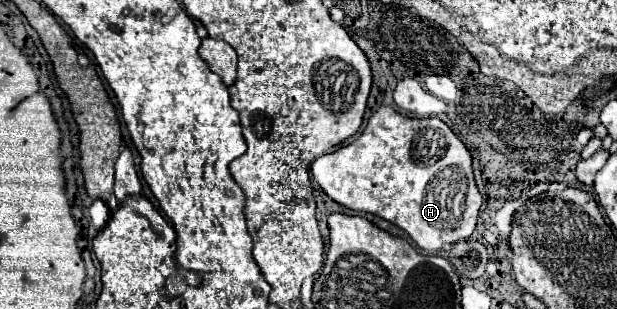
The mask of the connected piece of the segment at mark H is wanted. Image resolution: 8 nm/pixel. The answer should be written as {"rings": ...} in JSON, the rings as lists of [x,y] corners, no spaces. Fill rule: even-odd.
{"rings":[[[382,105],[356,141],[318,157],[310,171],[332,201],[390,221],[428,253],[468,239],[476,229],[482,195],[474,183],[472,155],[438,117],[404,117]]]}

